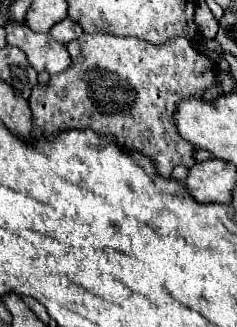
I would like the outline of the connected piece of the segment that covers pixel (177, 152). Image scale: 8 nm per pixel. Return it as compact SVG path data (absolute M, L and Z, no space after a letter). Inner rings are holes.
M83 33L79 39L67 43L71 53L71 67L63 73L51 77L53 85L35 85L29 97L29 107L33 113L33 127L35 131L43 131L43 135L63 131L63 129L83 129L91 127L101 133L111 133L119 139L119 145L133 147L145 155L149 155L159 175L171 177L173 167L195 165L197 147L183 139L175 125L175 111L183 99L189 97L203 97L207 87L215 81L215 63L209 57L203 57L201 51L193 47L191 41L185 37L175 37L165 45L151 45L143 39L133 37L119 37L119 35L89 35Z

